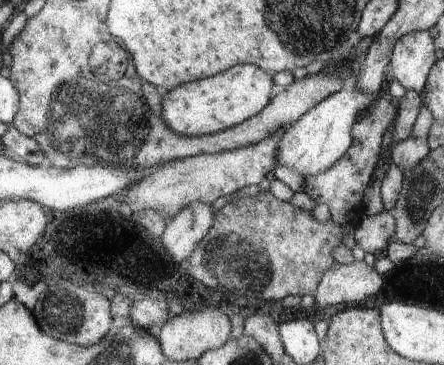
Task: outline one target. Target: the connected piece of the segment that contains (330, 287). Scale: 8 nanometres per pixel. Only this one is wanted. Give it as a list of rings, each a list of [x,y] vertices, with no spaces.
[[[365,261],[352,264],[336,263],[323,276],[319,288],[313,293],[319,307],[358,303],[376,294],[384,284],[383,276]]]

